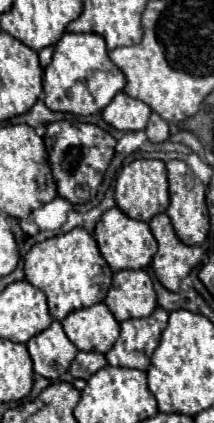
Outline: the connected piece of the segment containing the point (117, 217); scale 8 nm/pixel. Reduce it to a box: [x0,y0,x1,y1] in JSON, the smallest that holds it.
[94,207,158,271]

